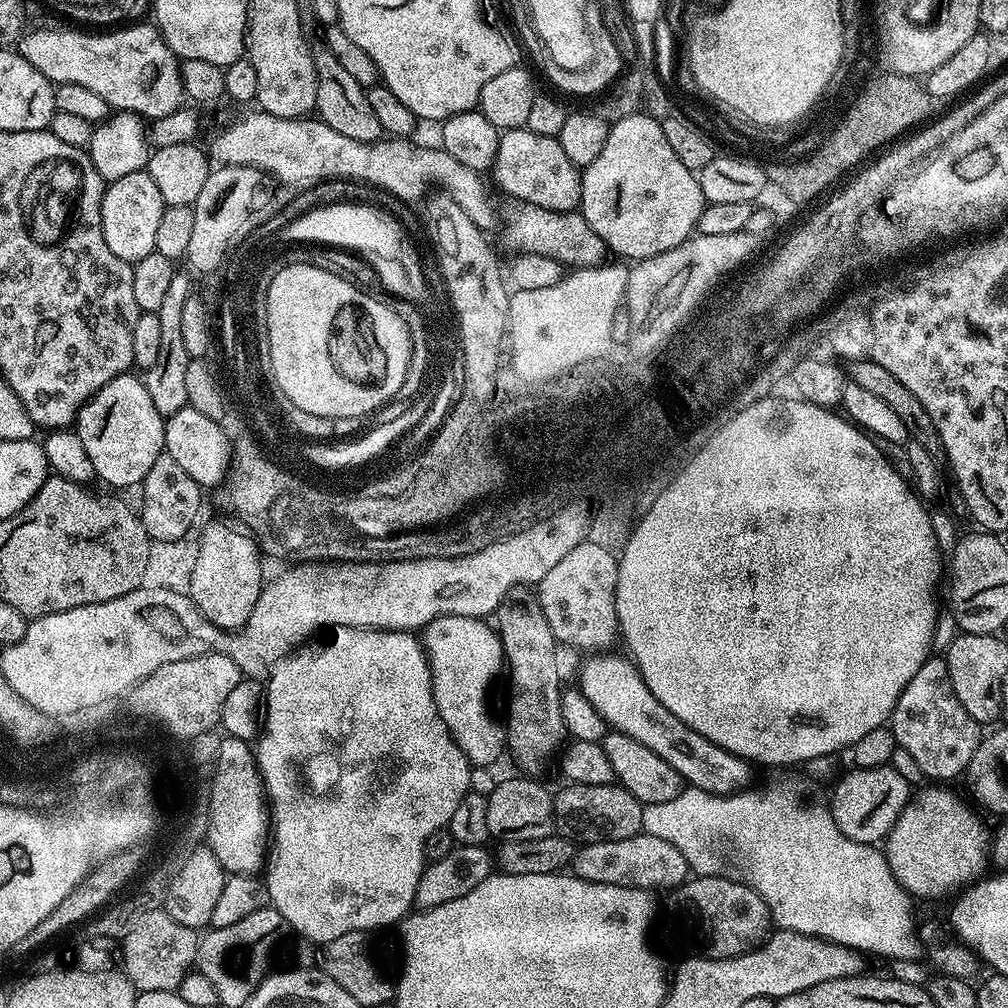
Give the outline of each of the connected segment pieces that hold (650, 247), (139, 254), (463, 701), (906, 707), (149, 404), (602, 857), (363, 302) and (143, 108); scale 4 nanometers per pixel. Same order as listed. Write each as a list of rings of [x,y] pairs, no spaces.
[[[645,115],[622,118],[609,127],[606,146],[602,146],[602,154],[598,154],[598,158],[583,169],[580,185],[579,211],[586,222],[590,222],[594,234],[604,239],[605,249],[609,253],[617,252],[625,256],[620,258],[628,262],[657,256],[688,239],[693,235],[698,218],[706,206],[699,179],[689,168],[682,166],[678,154],[670,150],[670,142],[666,142],[666,134],[662,134],[660,120]]]
[[[141,170],[111,181],[102,198],[102,234],[106,234],[106,246],[130,265],[146,258],[146,254],[156,250],[154,241],[158,221],[162,219],[165,207],[158,186],[154,186],[154,178],[150,178],[147,171]]]
[[[440,616],[427,625],[422,647],[431,671],[432,697],[454,742],[473,766],[492,766],[506,752],[506,732],[488,709],[488,691],[505,667],[504,647],[491,623],[478,616]]]
[[[940,654],[929,655],[918,674],[910,678],[894,706],[890,727],[898,747],[913,756],[932,782],[952,782],[948,780],[963,777],[982,739],[982,725],[970,718],[962,702],[958,702],[958,694],[950,686],[950,670]]]
[[[125,374],[106,382],[102,390],[98,390],[80,408],[76,416],[74,431],[78,438],[82,438],[82,446],[86,446],[86,454],[90,454],[90,462],[94,466],[96,476],[116,488],[132,488],[143,485],[146,474],[150,474],[150,466],[165,451],[164,425],[165,417],[154,410],[154,402],[146,390],[143,379],[138,375]]]
[[[645,834],[622,838],[620,841],[600,841],[579,845],[572,853],[570,872],[571,875],[586,882],[649,890],[675,889],[690,876],[686,858],[682,858],[682,854],[678,854],[674,846],[660,838]]]
[[[286,265],[274,274],[268,290],[270,359],[274,378],[290,402],[312,414],[364,418],[375,408],[383,409],[399,393],[412,345],[406,342],[404,321],[397,320],[395,311],[380,302],[318,266]]]
[[[136,24],[133,28],[120,26],[99,34],[88,30],[51,32],[42,28],[44,26],[36,26],[31,29],[33,32],[25,31],[19,37],[18,51],[53,85],[86,86],[86,90],[94,90],[98,98],[106,101],[109,109],[133,112],[149,121],[161,120],[177,112],[186,97],[180,77],[180,60],[164,41],[160,29],[148,24]]]

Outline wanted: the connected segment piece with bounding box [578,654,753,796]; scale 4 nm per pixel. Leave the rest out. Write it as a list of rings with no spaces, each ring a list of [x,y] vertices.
[[[612,654],[589,655],[592,657],[580,668],[578,691],[585,702],[608,723],[611,731],[626,734],[634,738],[634,742],[646,746],[646,750],[654,750],[658,758],[670,762],[670,766],[678,770],[685,785],[708,792],[711,796],[731,796],[733,792],[749,787],[748,779],[753,771],[749,761],[722,750],[722,746],[714,746],[714,742],[690,730],[686,722],[674,718],[674,714],[670,714],[670,710],[666,710],[654,694],[650,694],[646,682],[640,677],[639,668],[631,659],[623,655],[608,655]]]

